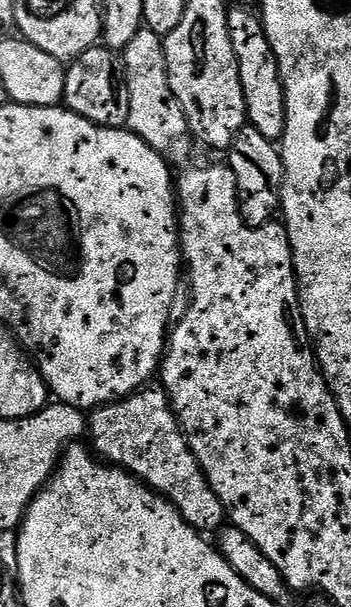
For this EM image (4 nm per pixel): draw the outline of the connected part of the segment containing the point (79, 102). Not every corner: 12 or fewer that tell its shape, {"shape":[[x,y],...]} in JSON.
{"shape":[[98,44],[68,63],[64,105],[121,128],[129,110],[125,71]]}

